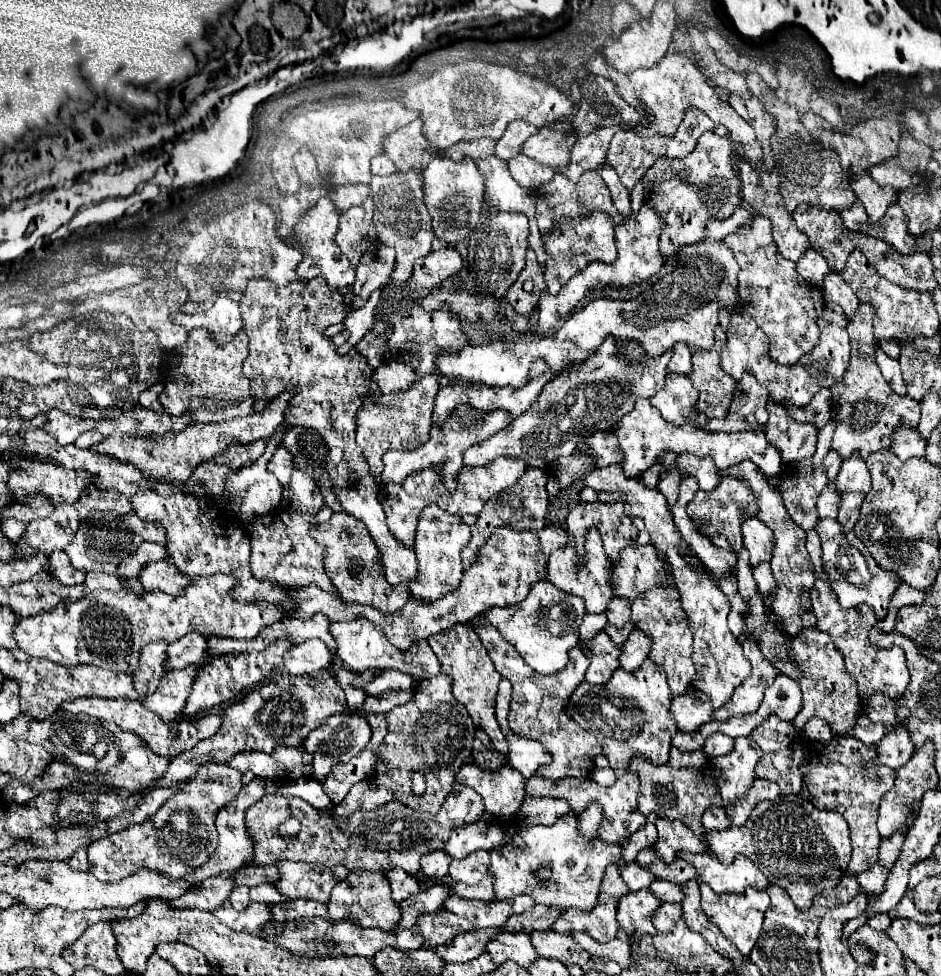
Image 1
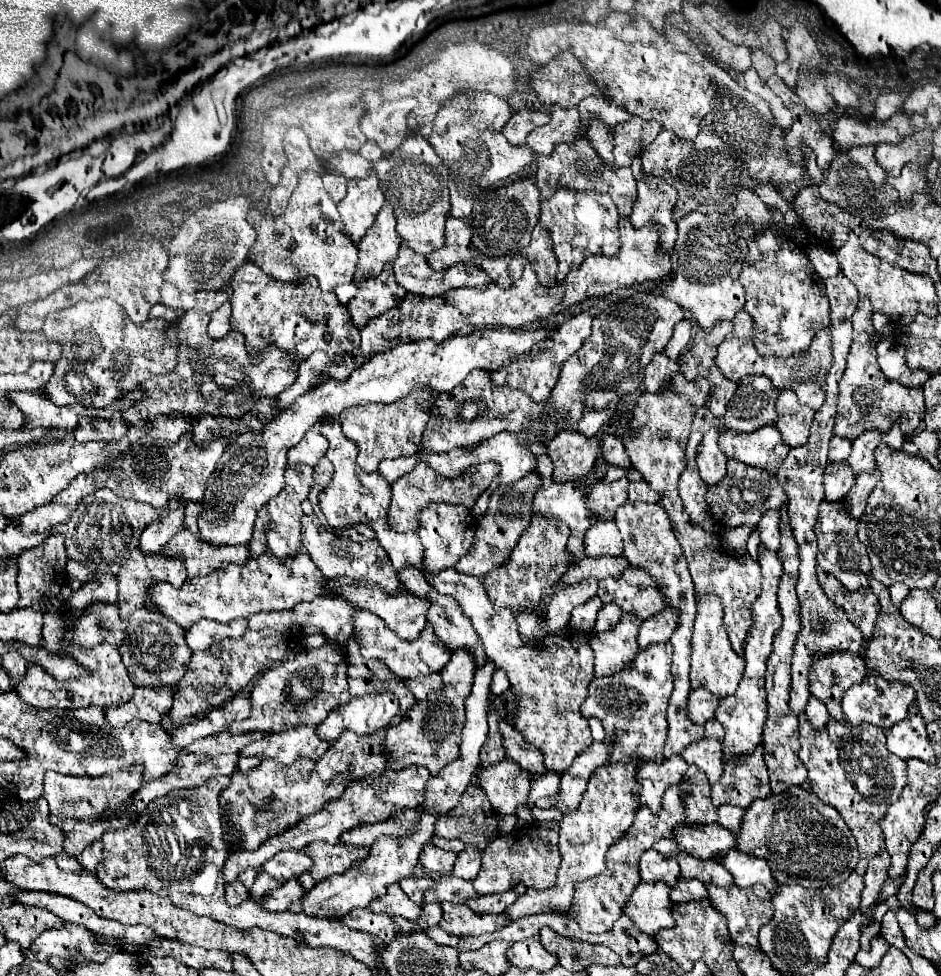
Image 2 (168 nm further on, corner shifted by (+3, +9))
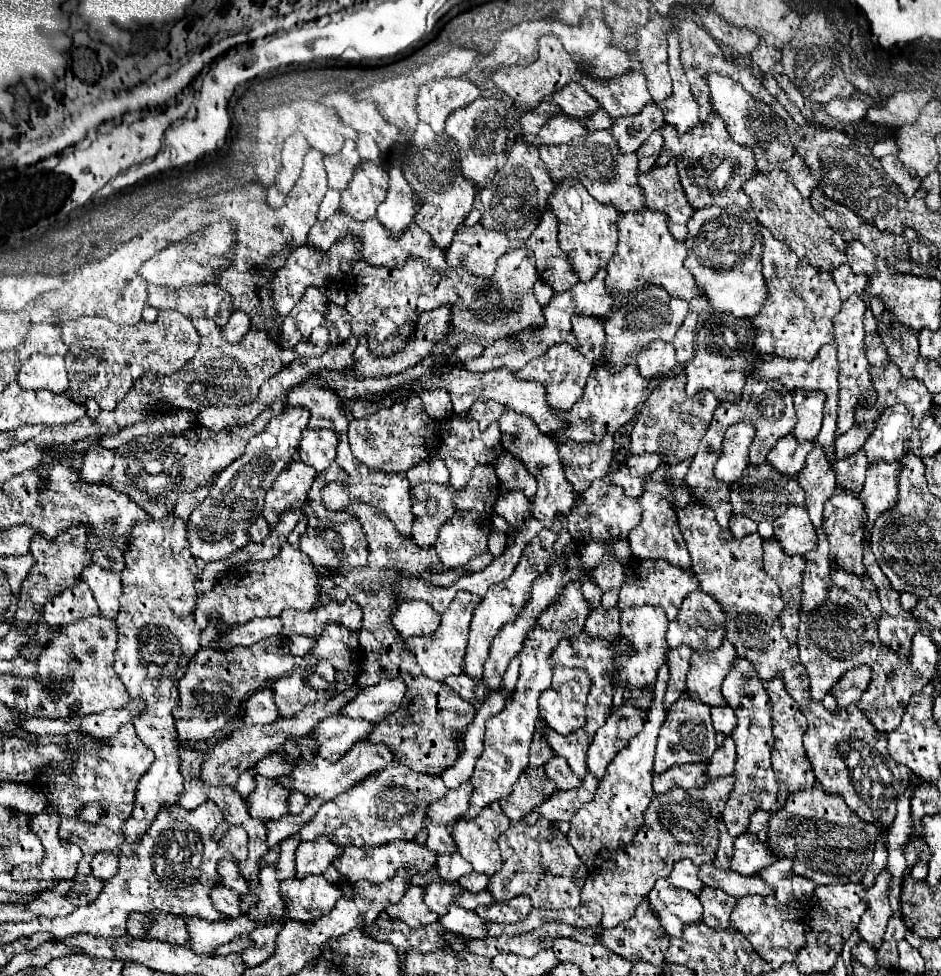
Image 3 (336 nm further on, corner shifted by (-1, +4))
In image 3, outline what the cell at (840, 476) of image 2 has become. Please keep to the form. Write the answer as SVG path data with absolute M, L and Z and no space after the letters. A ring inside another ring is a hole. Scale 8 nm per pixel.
M862 449L858 453L850 455L848 459L834 461L834 473L836 473L838 487L856 497L862 491L866 467L868 467L868 461L866 461L866 453L862 453Z

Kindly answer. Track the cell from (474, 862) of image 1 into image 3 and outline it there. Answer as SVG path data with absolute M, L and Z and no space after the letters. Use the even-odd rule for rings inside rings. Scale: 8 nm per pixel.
M472 871L472 873L464 875L458 883L460 883L460 885L462 885L462 889L466 889L466 891L480 893L480 891L484 891L484 889L486 889L488 877L486 877L484 873L476 873L476 871Z

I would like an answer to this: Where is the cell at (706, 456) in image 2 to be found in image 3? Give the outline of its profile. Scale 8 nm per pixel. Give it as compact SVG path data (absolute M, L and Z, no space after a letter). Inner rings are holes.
M750 423L732 425L722 441L722 455L714 465L714 477L722 483L734 483L742 477L742 469L748 465L748 447L754 437Z

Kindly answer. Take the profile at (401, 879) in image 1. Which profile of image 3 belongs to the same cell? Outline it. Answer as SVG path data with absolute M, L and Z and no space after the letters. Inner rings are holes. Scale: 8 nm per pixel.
M448 881L430 883L424 887L424 903L428 905L430 911L442 915L442 913L446 913L454 895L458 895L460 891L462 891L462 887L458 883L448 883Z

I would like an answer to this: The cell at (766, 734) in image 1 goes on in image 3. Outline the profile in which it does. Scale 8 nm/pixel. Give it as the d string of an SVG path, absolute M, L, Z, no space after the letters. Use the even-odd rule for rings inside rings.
M776 675L770 683L766 683L766 691L772 703L772 725L774 725L774 747L772 747L772 767L776 773L776 781L780 785L778 791L778 803L782 805L782 801L786 801L786 797L794 791L802 791L814 785L814 773L812 773L812 765L804 753L804 745L802 745L802 735L806 731L806 717L802 717L802 713L798 711L798 705L794 703L794 699L786 693L784 681L780 675Z

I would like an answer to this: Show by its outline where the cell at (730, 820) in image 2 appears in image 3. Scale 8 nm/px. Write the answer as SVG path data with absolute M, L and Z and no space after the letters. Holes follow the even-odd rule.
M756 811L754 815L750 815L748 831L752 835L756 835L760 841L766 841L766 825L768 825L768 819L770 819L770 813L766 813L766 811Z

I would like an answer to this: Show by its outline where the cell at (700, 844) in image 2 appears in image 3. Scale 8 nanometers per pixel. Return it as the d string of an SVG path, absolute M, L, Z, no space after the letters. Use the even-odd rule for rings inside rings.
M752 833L734 837L734 855L730 857L730 869L740 875L756 875L766 865L774 863L770 849L760 843Z

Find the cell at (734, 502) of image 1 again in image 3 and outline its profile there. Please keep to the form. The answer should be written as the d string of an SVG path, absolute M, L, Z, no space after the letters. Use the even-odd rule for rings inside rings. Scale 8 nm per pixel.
M748 465L744 475L750 475L750 485L744 485L742 481L736 481L730 485L730 505L734 515L748 515L756 523L766 519L776 519L782 515L790 505L804 505L804 491L800 489L798 481L792 477L786 477L784 473L774 473L770 465Z

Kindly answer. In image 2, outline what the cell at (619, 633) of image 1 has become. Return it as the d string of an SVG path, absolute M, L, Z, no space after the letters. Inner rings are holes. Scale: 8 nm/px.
M604 604L604 606L598 610L598 618L596 618L594 630L606 632L606 630L614 628L614 626L618 624L620 616L622 616L622 608L618 608L616 604Z

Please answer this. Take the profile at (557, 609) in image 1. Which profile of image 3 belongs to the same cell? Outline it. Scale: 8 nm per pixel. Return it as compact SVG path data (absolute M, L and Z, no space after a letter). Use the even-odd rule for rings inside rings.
M604 557L602 563L592 571L592 583L598 585L598 589L602 593L608 593L608 591L618 591L624 577L626 577L626 569L630 569L630 565L624 565L624 563L618 563L614 557Z

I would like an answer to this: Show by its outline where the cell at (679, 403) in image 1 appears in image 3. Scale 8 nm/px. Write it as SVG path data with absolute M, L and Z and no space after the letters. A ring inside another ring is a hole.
M654 341L650 347L638 357L640 375L646 379L662 379L676 367L674 347L666 341Z

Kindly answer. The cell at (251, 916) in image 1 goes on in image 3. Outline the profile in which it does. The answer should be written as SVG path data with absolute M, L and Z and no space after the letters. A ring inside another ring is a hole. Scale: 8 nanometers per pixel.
M304 877L284 881L280 885L280 893L286 900L286 911L290 919L312 921L328 913L338 901L340 889L320 877Z

